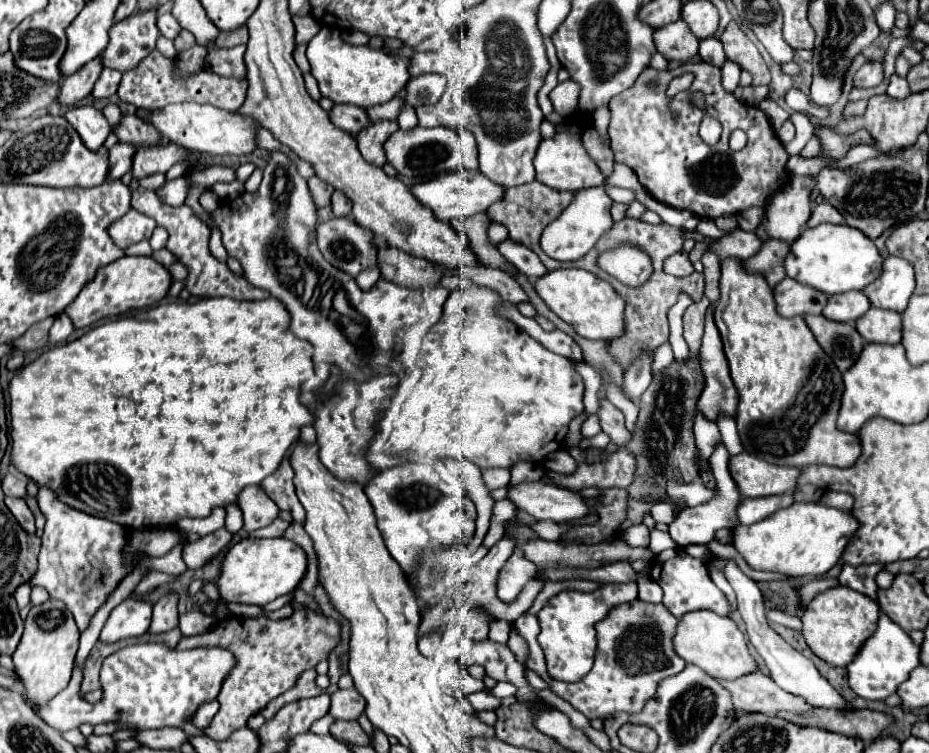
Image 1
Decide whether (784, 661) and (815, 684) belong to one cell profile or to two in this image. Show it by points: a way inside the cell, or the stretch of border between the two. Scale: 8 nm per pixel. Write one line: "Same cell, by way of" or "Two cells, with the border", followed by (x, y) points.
Same cell, by way of (799, 670)

